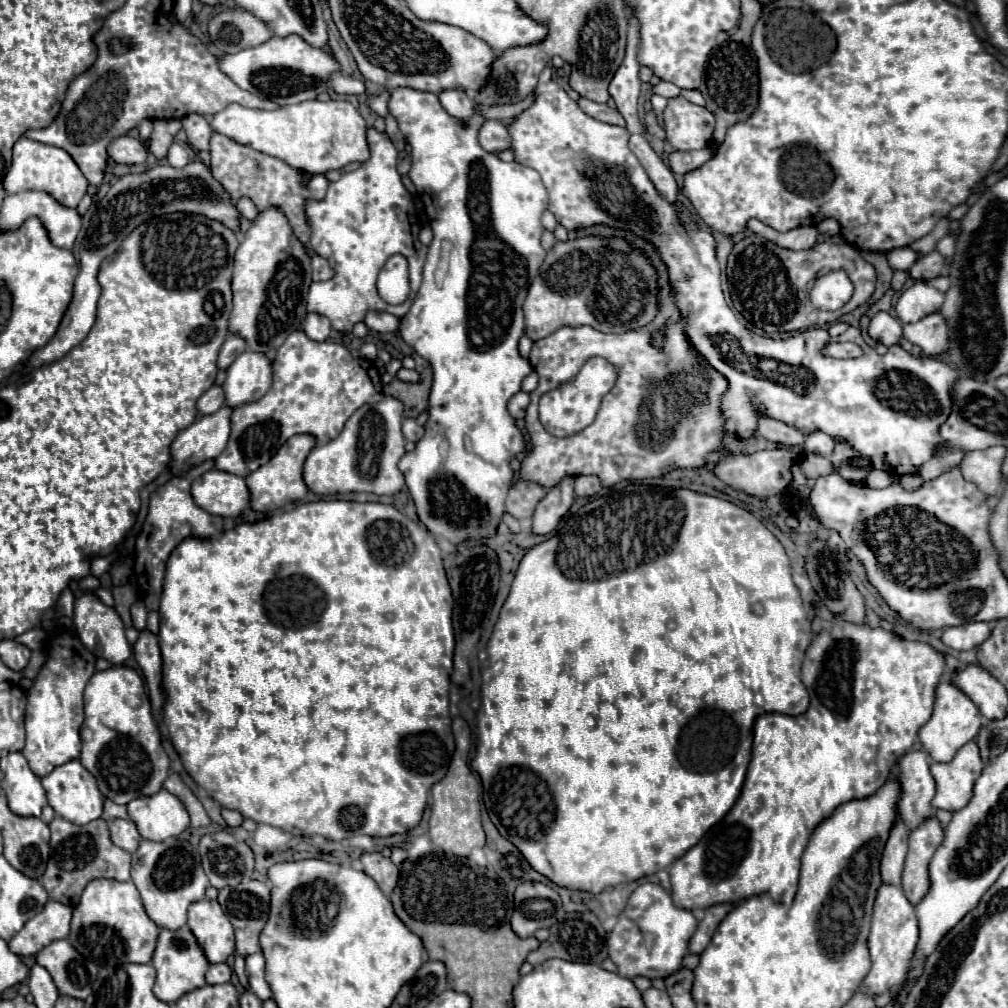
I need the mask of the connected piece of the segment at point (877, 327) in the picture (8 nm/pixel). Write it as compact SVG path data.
M879 311L879 313L871 319L869 335L871 335L875 341L883 343L885 347L893 347L893 345L897 345L897 343L901 341L901 337L903 337L901 327L903 327L903 325L901 325L899 319L891 317L889 313Z

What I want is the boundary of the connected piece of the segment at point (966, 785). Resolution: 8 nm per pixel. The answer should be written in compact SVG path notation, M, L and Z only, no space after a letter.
M973 741L963 745L949 763L931 763L931 775L937 781L937 793L931 807L951 813L963 809L973 795L973 783L983 767L985 763Z

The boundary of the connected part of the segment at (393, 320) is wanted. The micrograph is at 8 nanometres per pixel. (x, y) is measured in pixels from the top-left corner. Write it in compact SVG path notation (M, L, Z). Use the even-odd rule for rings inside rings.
M367 311L363 323L375 333L391 333L391 331L397 331L399 327L399 319L383 311Z

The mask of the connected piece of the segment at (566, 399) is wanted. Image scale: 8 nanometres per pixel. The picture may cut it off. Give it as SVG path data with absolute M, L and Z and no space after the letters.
M591 357L581 371L577 373L575 381L571 381L571 385L563 385L553 393L547 393L543 401L539 401L539 419L543 423L543 427L555 435L555 437L567 437L573 435L577 431L581 431L583 427L591 425L595 419L595 413L599 409L599 397L603 397L605 393L609 393L613 389L617 381L617 373L615 367L605 361L603 357Z

